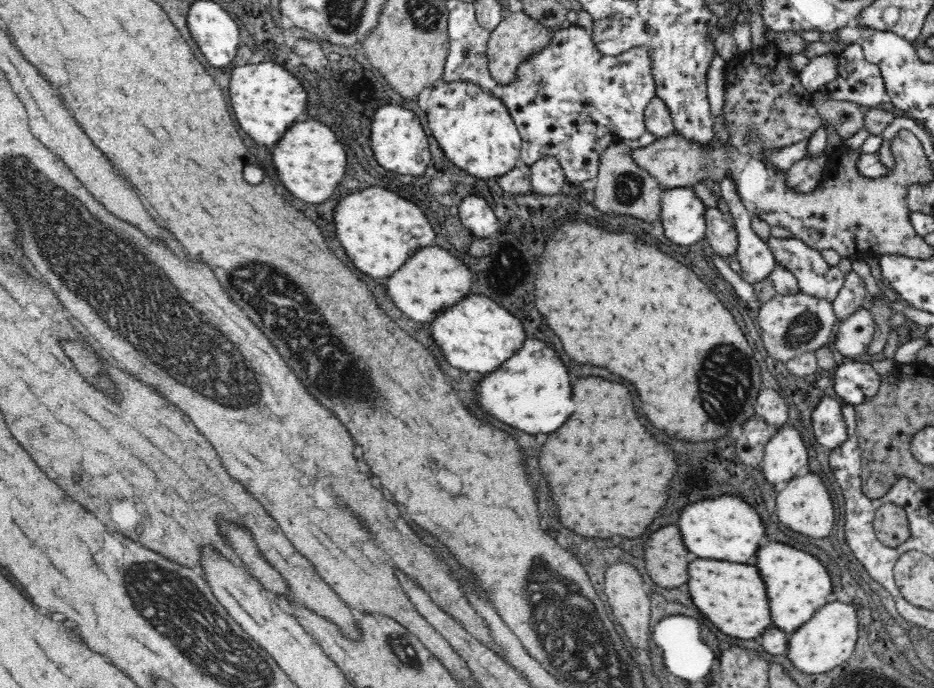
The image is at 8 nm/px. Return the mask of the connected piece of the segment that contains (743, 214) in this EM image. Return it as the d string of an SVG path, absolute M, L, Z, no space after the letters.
M726 174L720 183L721 193L736 221L734 224L738 233L736 255L741 267L739 275L746 284L754 287L756 283L770 278L777 264L768 245L753 231L750 212L740 200L736 183L729 174Z

